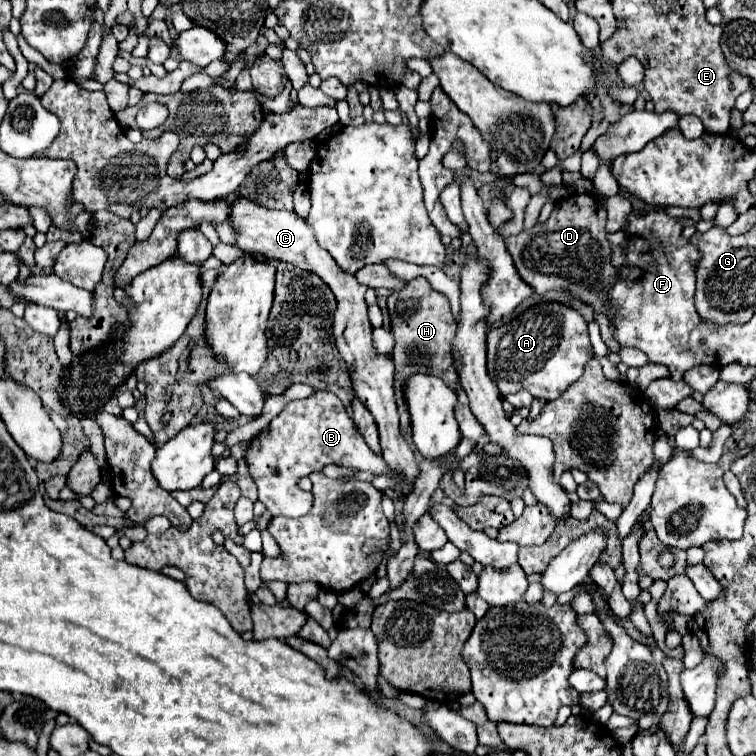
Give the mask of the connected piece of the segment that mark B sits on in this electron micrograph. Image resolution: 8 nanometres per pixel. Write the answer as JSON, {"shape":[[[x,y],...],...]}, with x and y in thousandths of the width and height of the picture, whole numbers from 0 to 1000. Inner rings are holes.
{"shape":[[[418,516],[402,529],[381,532],[357,563],[331,585],[323,608],[333,635],[341,643],[341,661],[352,669],[352,675],[357,675],[360,683],[381,685],[402,683],[413,672],[414,655],[394,648],[394,635],[410,630],[413,624],[423,624],[434,614],[487,622],[497,630],[511,622],[508,606],[497,603],[487,593],[450,526],[431,516]]]}

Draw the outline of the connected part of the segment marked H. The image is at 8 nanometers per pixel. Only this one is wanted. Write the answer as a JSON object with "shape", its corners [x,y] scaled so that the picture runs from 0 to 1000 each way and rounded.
{"shape":[[[561,365],[537,376],[534,384],[519,386],[513,394],[513,413],[516,413],[516,437],[524,447],[521,463],[513,468],[521,476],[521,513],[526,521],[526,545],[529,545],[529,563],[532,569],[542,566],[542,548],[534,526],[534,505],[548,495],[571,495],[587,503],[590,511],[603,516],[606,511],[606,492],[598,484],[595,458],[603,442],[603,423],[595,413],[595,399],[585,386],[571,384]]]}

